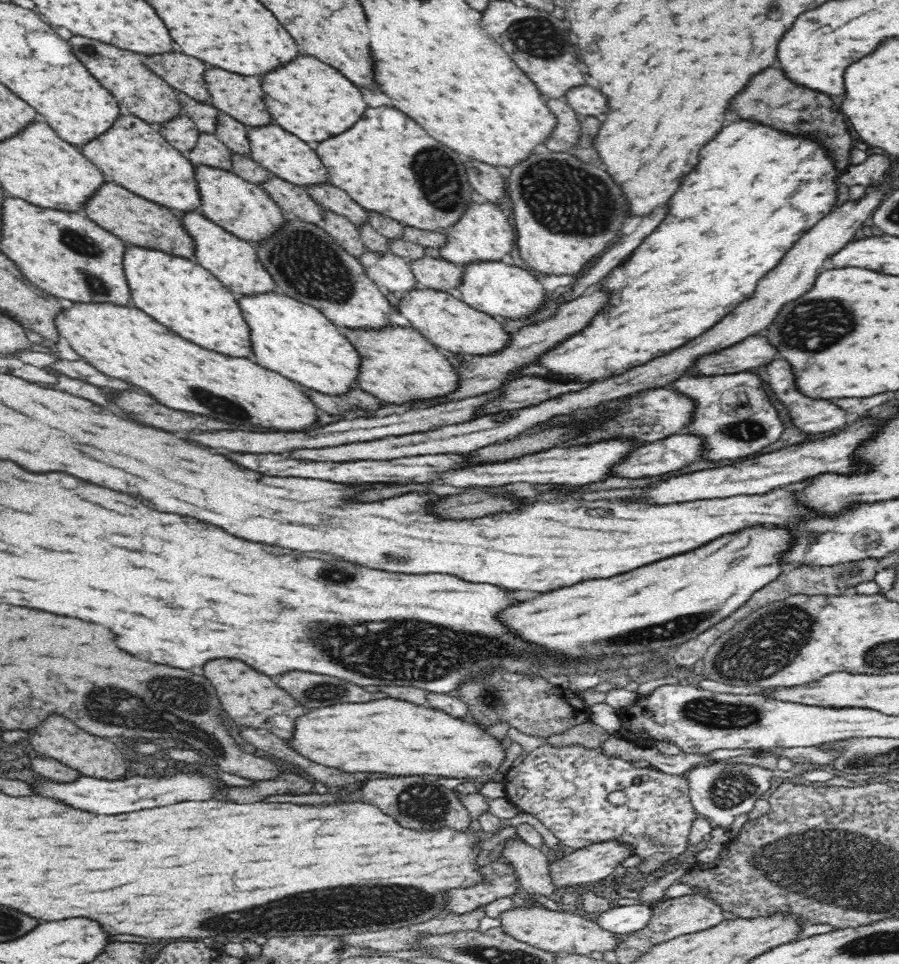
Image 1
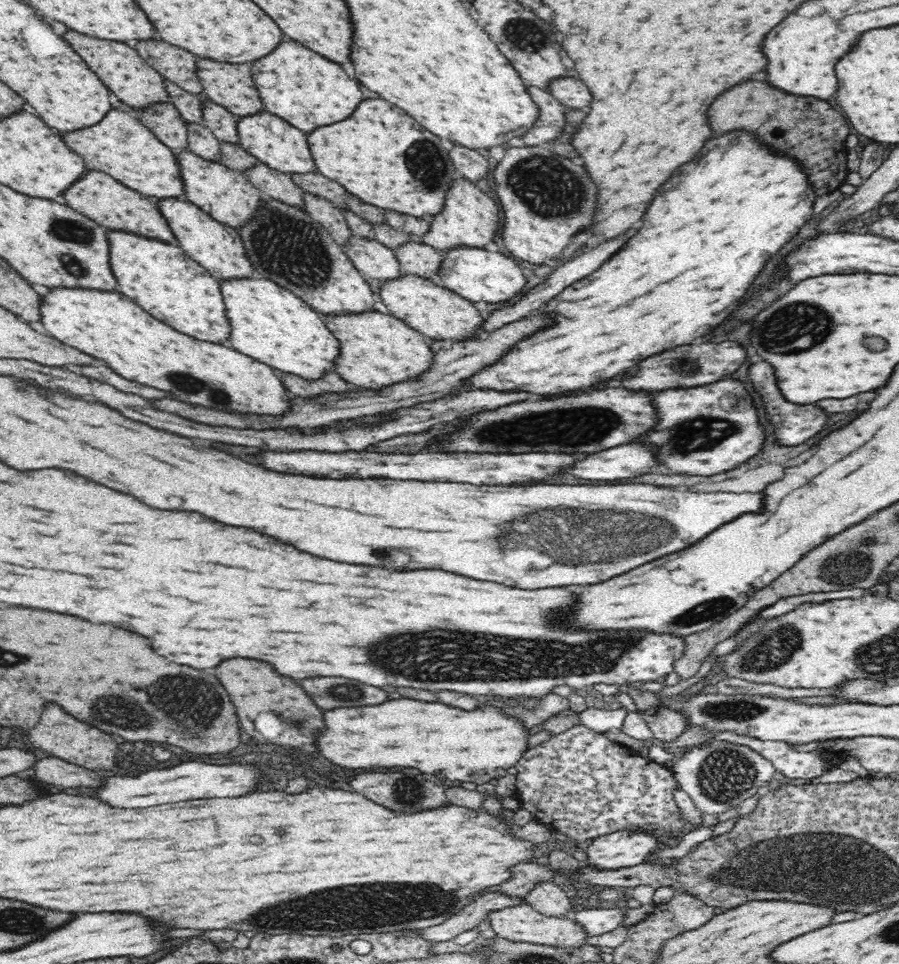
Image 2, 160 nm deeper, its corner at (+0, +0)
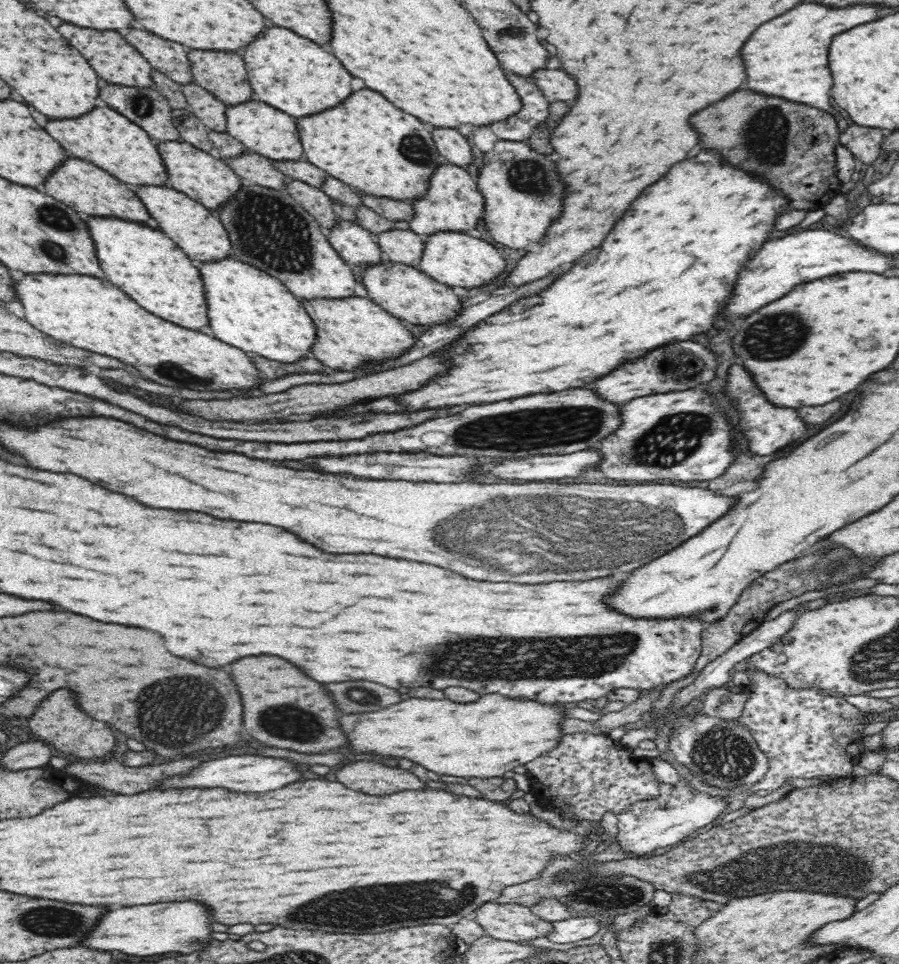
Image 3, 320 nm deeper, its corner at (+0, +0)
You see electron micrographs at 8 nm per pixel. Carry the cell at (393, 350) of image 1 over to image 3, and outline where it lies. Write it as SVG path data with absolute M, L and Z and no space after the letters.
M354 295L348 298L300 299L300 303L316 325L316 340L310 348L311 356L327 367L354 370L372 360L396 358L414 344L414 336L404 323L367 297Z

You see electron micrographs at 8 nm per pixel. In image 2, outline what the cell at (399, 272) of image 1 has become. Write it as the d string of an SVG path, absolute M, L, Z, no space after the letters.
M351 233L348 242L342 244L341 250L358 270L366 272L365 276L368 278L392 280L401 276L394 250L376 239L370 240Z

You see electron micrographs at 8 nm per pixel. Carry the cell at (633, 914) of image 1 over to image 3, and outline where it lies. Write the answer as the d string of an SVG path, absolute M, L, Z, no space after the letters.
M570 917L569 919L551 922L550 933L545 935L551 943L568 944L579 940L590 939L598 933L600 925L596 917Z

